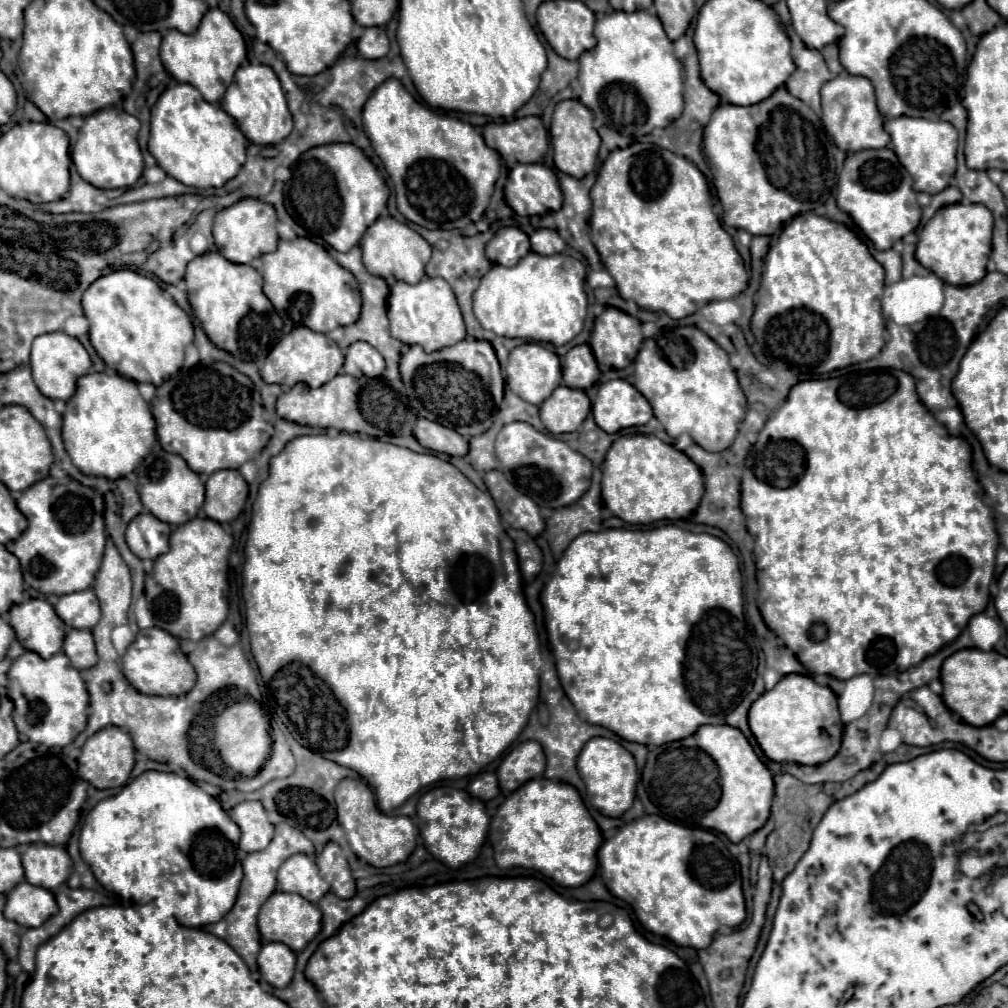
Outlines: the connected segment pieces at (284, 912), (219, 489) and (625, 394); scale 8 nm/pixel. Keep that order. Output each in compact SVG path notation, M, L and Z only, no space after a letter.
M274 892L266 904L260 908L258 914L258 930L264 942L282 942L286 946L290 946L294 952L304 950L308 946L308 942L314 940L314 936L320 932L322 928L322 912L306 902L306 898L302 898L300 894L286 894L286 892Z
M218 470L210 474L205 484L203 510L216 522L234 520L248 498L248 484L238 470Z
M610 380L600 384L592 414L604 432L614 434L622 428L646 424L652 418L652 406L626 380Z

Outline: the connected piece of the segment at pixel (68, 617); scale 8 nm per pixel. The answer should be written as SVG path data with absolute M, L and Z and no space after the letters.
M92 588L64 594L56 604L56 614L66 622L70 628L90 630L100 620L100 606L98 598Z

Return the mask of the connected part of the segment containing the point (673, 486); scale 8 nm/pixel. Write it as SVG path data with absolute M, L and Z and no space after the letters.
M620 436L602 464L602 500L614 516L630 524L652 524L658 520L688 518L704 490L700 468L680 450L656 436Z

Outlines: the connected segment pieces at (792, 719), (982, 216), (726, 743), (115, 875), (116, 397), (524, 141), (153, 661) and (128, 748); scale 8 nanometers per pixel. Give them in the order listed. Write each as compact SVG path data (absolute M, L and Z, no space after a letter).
M788 674L772 690L764 692L752 704L748 722L760 748L770 760L796 762L804 766L816 766L834 758L844 730L836 694L828 686L822 686L802 674Z
M950 204L940 208L920 230L918 234L918 246L916 246L916 260L932 270L938 278L942 278L948 284L954 286L968 286L986 276L986 264L988 256L992 252L992 214L982 204Z
M728 724L700 726L696 734L688 736L688 738L682 738L682 740L678 740L678 742L668 742L668 744L664 744L664 746L652 750L650 756L648 756L648 760L646 760L646 766L644 766L644 772L642 772L642 780L644 780L644 786L648 786L648 788L654 790L654 792L648 790L650 800L660 808L660 812L662 812L664 818L674 818L674 820L678 820L678 822L682 822L682 824L698 824L698 826L702 826L702 828L718 830L718 832L726 834L732 842L740 842L740 840L746 838L748 834L752 834L752 832L756 832L758 828L762 828L762 826L766 824L768 816L770 816L770 804L772 804L772 796L774 796L774 780L772 780L772 774L770 774L770 770L764 766L764 762L756 756L756 752L754 752L754 748L750 746L748 738L746 738L738 728L732 728L732 726L728 726Z
M148 770L144 774L140 774L136 780L132 780L130 784L126 784L116 796L110 796L102 802L98 802L92 812L86 816L86 822L82 826L82 834L80 834L80 854L84 858L84 862L92 868L96 880L108 890L114 892L121 898L120 905L114 906L136 906L136 904L148 904L152 900L164 898L168 904L168 912L184 926L190 928L200 928L206 924L214 924L218 920L222 920L230 908L234 906L239 892L240 882L242 882L242 860L244 860L244 852L238 848L238 840L240 840L240 828L236 826L236 822L230 820L230 816L222 810L220 802L216 798L212 798L210 794L206 794L202 788L198 788L192 780L188 780L186 776L178 776L172 772L154 772Z
M92 372L78 378L78 388L74 396L66 402L62 438L66 452L70 454L74 466L82 470L82 474L118 480L134 472L138 468L138 462L142 462L142 458L146 458L150 448L156 444L156 422L154 416L150 414L150 404L144 402L144 398L138 392L138 384L134 380L122 378L120 374L108 376L104 372Z
M538 116L490 122L482 132L486 144L494 148L509 167L517 163L542 162L548 150L548 132Z
M156 626L138 632L136 640L122 656L122 672L138 692L154 696L180 696L196 684L196 672L186 654L180 650L178 638Z
M106 726L86 740L82 756L78 758L78 774L96 788L120 788L130 778L134 768L134 744L126 730L118 726Z

